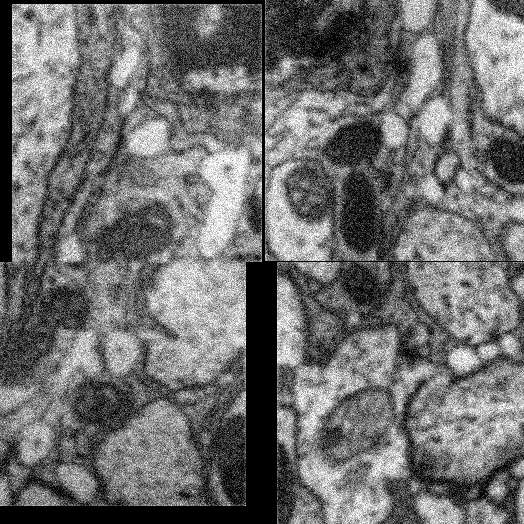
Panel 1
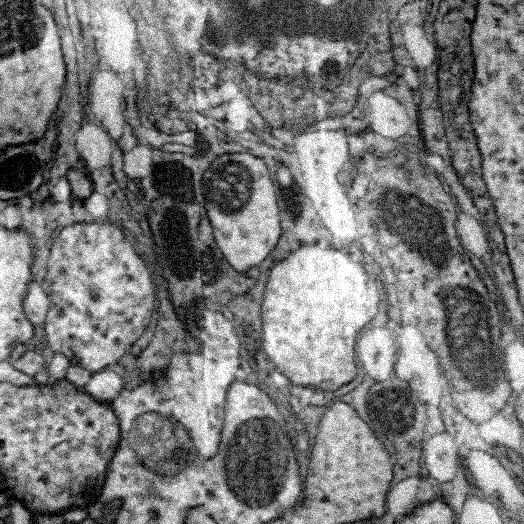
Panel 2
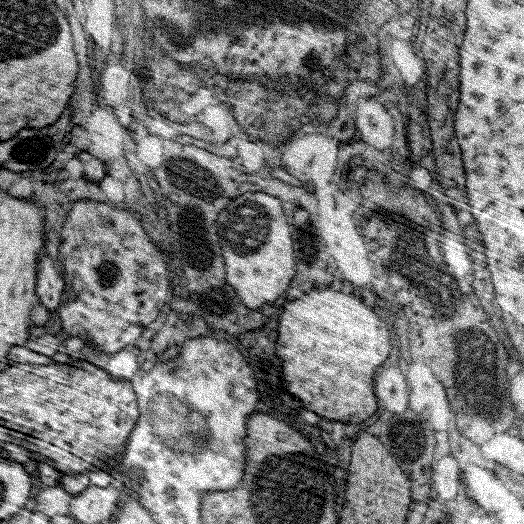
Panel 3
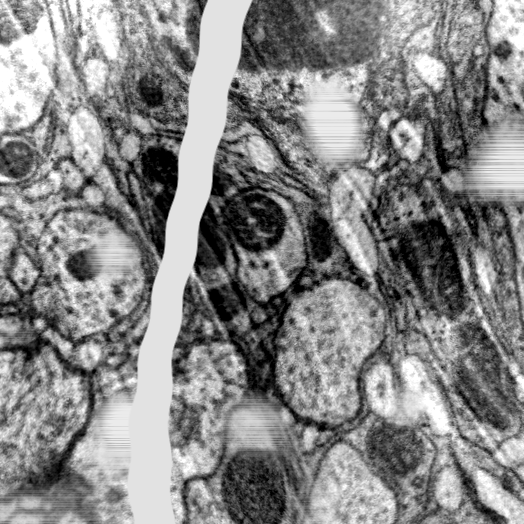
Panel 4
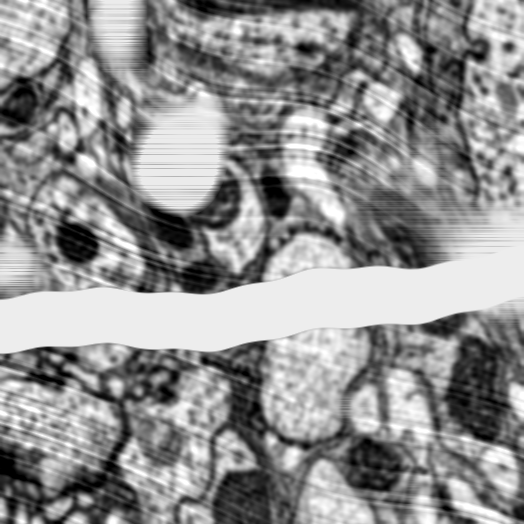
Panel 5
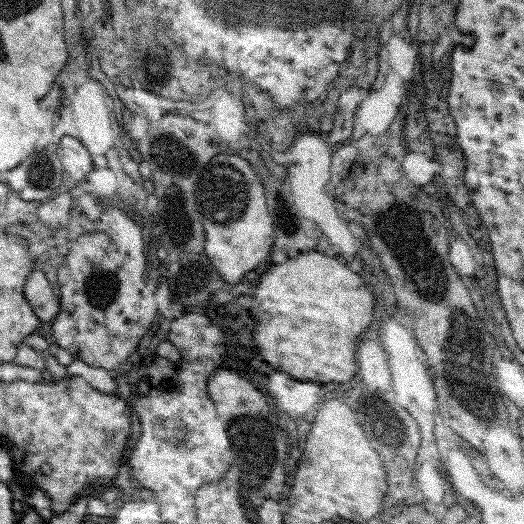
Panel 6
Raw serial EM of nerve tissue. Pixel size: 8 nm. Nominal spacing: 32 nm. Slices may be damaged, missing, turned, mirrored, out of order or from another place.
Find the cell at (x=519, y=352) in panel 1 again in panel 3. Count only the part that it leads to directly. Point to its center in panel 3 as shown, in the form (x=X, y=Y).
(x=73, y=348)

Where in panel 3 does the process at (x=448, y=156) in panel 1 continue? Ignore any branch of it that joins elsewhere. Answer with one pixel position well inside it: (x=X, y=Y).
(x=94, y=170)

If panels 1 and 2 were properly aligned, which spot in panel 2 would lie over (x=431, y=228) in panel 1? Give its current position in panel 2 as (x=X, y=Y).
(x=105, y=241)

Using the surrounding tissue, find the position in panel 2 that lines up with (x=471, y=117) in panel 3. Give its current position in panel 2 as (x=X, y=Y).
(x=484, y=97)

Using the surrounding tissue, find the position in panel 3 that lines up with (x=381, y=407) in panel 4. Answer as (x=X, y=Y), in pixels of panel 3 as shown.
(x=393, y=407)

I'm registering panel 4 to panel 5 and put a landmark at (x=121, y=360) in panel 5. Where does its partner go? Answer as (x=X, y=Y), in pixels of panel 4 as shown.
(x=101, y=328)

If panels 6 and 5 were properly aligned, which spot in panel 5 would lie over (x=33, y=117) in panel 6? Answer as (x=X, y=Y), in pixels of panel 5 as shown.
(x=23, y=45)

